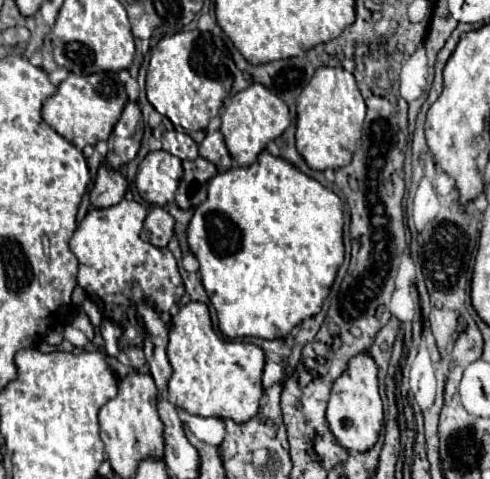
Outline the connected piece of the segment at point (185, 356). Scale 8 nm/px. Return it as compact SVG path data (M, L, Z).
M189 302L181 306L181 310L171 318L169 324L169 346L167 358L173 366L173 376L169 378L169 400L173 406L183 408L195 416L217 416L229 418L235 422L247 422L259 412L259 402L263 396L261 374L265 364L265 354L259 346L246 341L223 340L213 332L211 317L207 304L203 302Z

